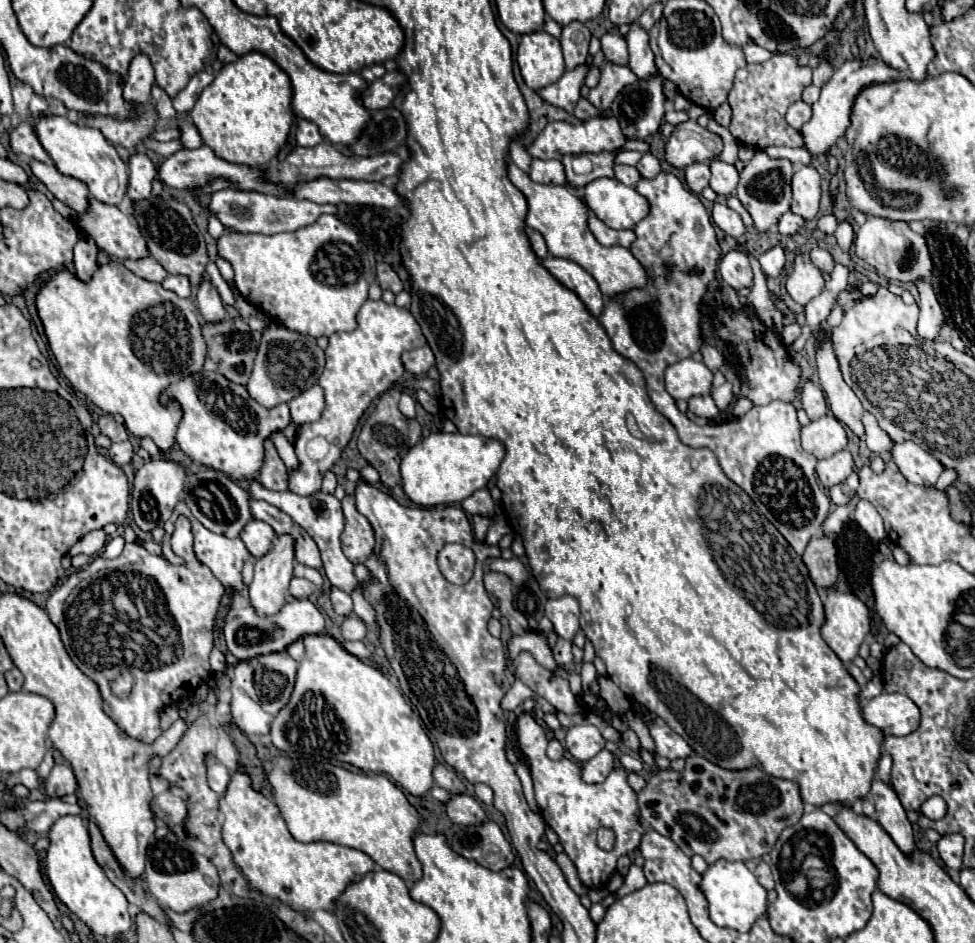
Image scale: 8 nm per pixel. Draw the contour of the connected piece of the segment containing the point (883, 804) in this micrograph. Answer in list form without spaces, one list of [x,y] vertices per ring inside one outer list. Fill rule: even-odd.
[[[874,778],[872,782],[872,790],[868,794],[876,806],[878,812],[878,822],[880,826],[890,834],[890,838],[896,842],[896,846],[910,854],[914,850],[914,834],[912,834],[912,826],[906,818],[906,810],[902,808],[896,792],[892,790],[890,784],[880,782],[878,778]]]

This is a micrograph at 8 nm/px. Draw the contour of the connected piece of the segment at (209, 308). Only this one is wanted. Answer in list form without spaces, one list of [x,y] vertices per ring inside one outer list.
[[[204,274],[204,282],[198,286],[198,292],[196,292],[196,306],[206,322],[224,320],[224,304],[220,300],[218,290],[214,288],[214,284],[206,274]]]

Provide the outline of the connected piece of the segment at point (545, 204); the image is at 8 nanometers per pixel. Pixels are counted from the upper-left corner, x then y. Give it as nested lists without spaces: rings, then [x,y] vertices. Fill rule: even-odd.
[[[508,162],[508,176],[512,184],[526,196],[528,200],[528,216],[526,224],[534,230],[538,230],[552,256],[572,260],[580,264],[588,274],[594,276],[604,296],[612,298],[612,294],[622,294],[624,290],[632,288],[644,288],[648,278],[644,266],[632,256],[630,250],[622,246],[602,246],[594,234],[588,230],[588,206],[574,196],[566,186],[546,186],[536,184],[530,180],[526,172],[522,172],[514,162]]]

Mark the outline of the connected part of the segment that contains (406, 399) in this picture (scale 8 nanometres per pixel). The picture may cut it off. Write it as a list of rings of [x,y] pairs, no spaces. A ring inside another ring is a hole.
[[[402,394],[400,396],[400,412],[406,416],[406,418],[414,418],[416,416],[416,400],[412,398],[412,396],[408,396],[408,394]]]

